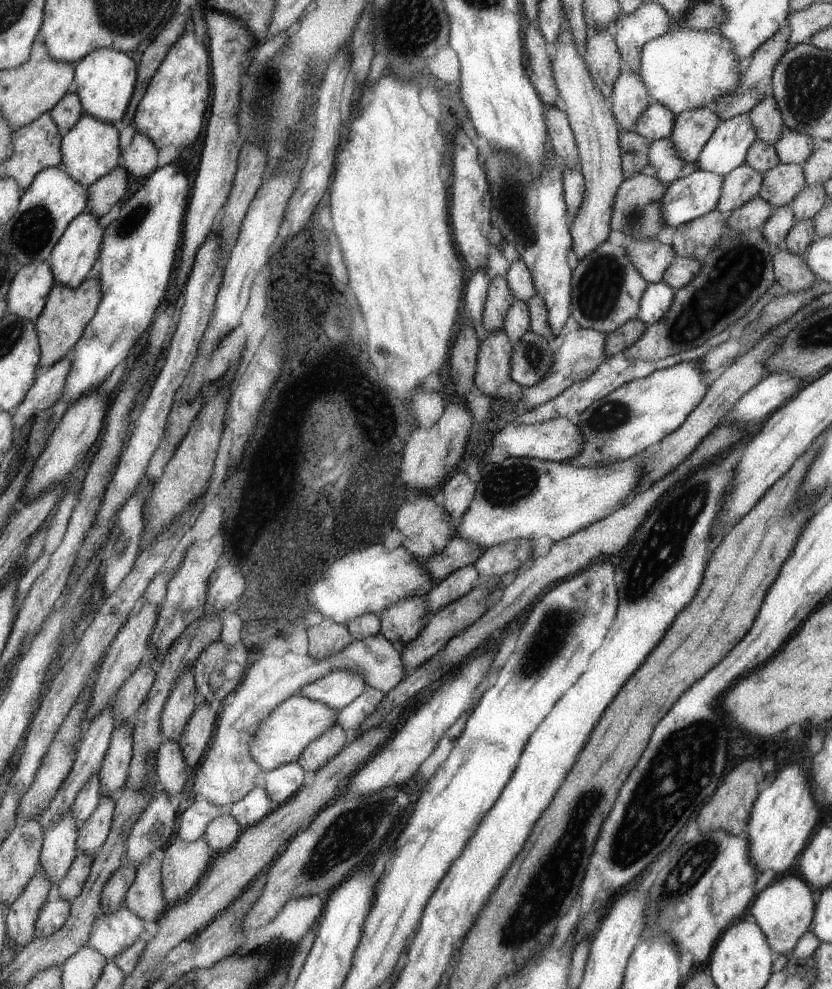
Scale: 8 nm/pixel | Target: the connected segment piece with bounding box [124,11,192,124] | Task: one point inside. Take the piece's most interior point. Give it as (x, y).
(152, 57)

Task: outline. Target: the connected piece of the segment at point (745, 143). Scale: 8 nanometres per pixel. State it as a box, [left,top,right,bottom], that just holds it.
[696,113,758,176]

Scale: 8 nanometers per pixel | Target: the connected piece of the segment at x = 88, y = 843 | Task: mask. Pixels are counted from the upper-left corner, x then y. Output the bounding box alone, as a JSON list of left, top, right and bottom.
[78,797,115,854]

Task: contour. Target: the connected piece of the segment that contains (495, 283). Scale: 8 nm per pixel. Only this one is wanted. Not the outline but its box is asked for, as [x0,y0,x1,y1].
[483,277,515,332]

